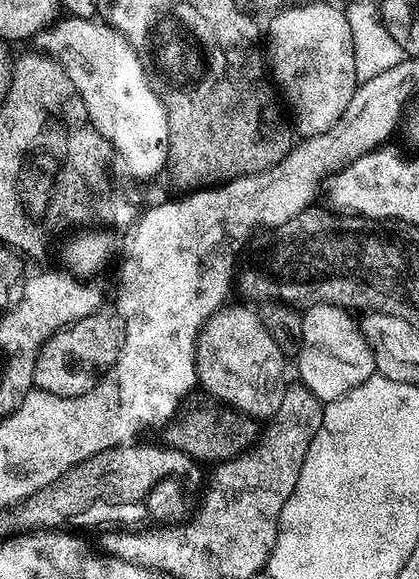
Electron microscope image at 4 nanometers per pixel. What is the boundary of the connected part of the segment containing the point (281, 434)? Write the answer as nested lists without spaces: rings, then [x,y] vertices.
[[[302,384],[288,385],[284,389],[281,406],[270,419],[268,423],[270,426],[265,434],[259,438],[263,445],[263,452],[259,452],[259,456],[275,456],[279,472],[267,472],[267,480],[259,476],[259,484],[267,484],[267,488],[283,488],[283,492],[287,492],[287,484],[291,484],[292,490],[296,489],[300,474],[295,472],[295,468],[301,468],[304,464],[299,460],[299,456],[308,453],[309,444],[316,437],[317,430],[321,428],[324,407],[324,403]]]

